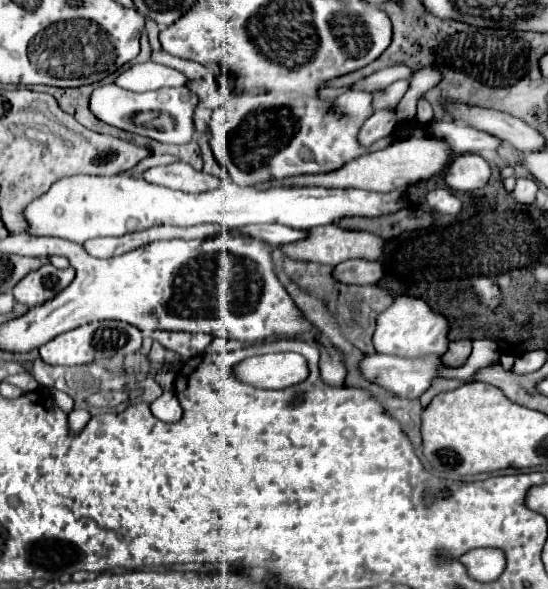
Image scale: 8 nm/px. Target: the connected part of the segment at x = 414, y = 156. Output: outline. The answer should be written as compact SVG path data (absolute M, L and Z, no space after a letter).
M411 137L407 141L397 141L381 151L375 153L365 153L343 167L331 171L331 173L321 173L321 175L295 175L287 179L273 179L273 181L263 181L253 185L255 189L271 189L271 187L325 187L325 189L363 189L363 191L375 191L375 193L389 193L395 189L405 189L407 185L413 185L421 179L429 179L431 175L439 173L451 157L449 145L443 145L443 141L433 141L429 137Z

